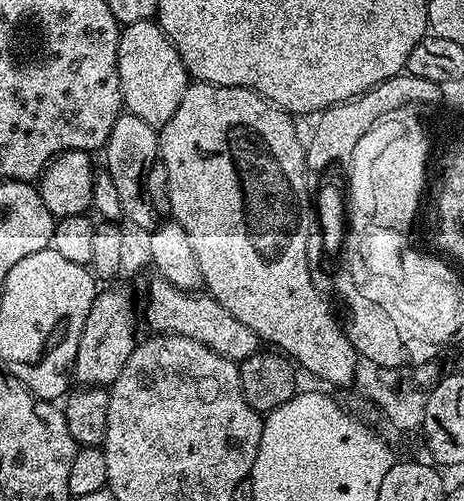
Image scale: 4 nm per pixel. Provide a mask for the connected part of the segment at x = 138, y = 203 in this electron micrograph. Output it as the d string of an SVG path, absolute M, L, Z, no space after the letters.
M127 112L121 113L114 128L110 128L108 141L102 147L105 162L103 165L108 175L114 179L115 186L118 187L124 218L132 221L138 229L144 230L143 232L151 231L158 222L151 200L144 195L144 181L147 180L152 165L157 165L159 152L160 140L157 127L146 124L146 120L138 120L138 116Z

